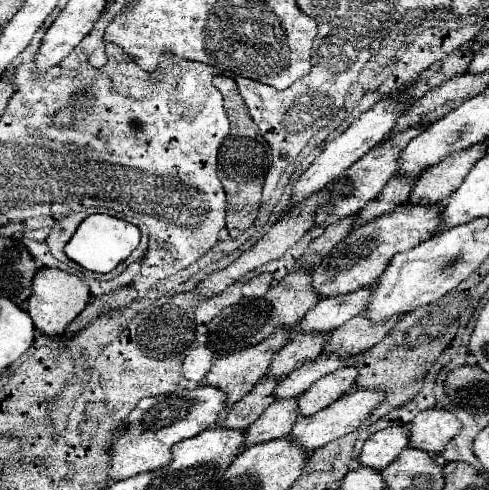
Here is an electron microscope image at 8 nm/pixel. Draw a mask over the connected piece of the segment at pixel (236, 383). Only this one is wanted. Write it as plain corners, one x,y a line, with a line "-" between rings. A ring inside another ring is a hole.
279,330
279,332
271,334
267,340
263,340
261,344
255,344
255,346
251,346
251,348
245,348
245,350
239,350
239,352
233,352
233,354
229,354
229,356
225,356
225,358
215,360
213,368
211,368
209,374
205,376
203,384
205,384
205,386
219,388
219,390
227,396
227,400
225,400
227,408
233,406
237,400
241,400
241,398
263,378
263,374
265,374
267,368
269,368
271,356
285,344
285,340
287,340
287,334
285,334
283,330

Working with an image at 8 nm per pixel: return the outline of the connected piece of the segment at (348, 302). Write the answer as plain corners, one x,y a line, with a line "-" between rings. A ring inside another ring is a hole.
361,288
357,292
323,298
311,308
299,322
299,332
303,334
327,334
333,328
339,328
353,316
357,316
369,302
371,292
369,288

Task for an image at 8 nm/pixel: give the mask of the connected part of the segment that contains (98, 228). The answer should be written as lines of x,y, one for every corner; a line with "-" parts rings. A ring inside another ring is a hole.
91,214
79,224
77,232
67,242
65,254
73,262
83,266
85,270
105,274
105,272
115,270
121,262
125,262
129,258
129,254
139,246
139,238
141,238
141,232
135,224
109,216
109,214

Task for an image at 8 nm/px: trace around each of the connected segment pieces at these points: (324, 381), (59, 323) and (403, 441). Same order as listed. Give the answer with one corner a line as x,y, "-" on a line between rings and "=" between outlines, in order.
347,366
337,372
331,372
329,376
323,376
313,386
309,386
299,398
297,398
297,410
299,416
313,416
315,412
327,408
337,398
349,392
357,378
357,368
=
39,268
35,278
33,278
31,290
33,290
33,294
27,300
27,304
29,304
27,312
33,318
35,328
47,336
59,336
89,302
87,282
83,282
81,278
67,274
59,268
=
391,426
375,432
371,438
365,440
359,464
369,466
373,470
383,470
407,446
407,436
407,426

